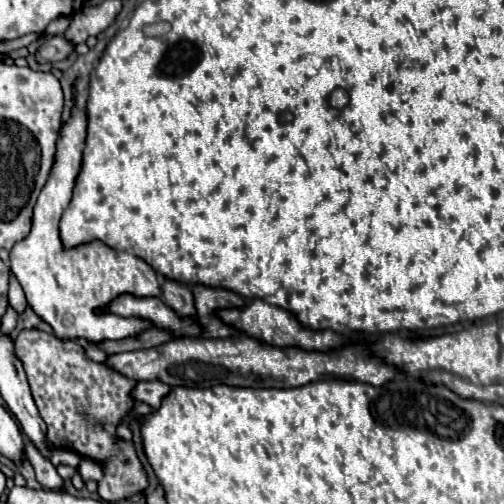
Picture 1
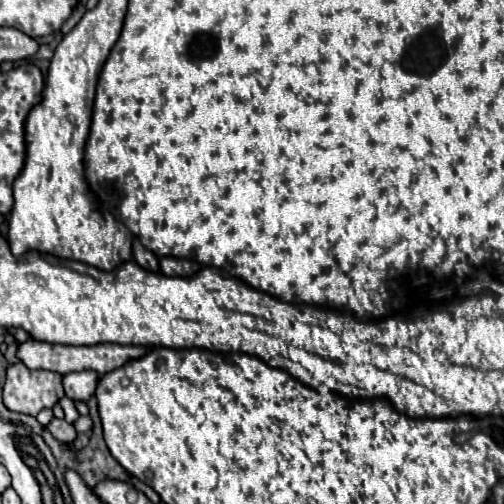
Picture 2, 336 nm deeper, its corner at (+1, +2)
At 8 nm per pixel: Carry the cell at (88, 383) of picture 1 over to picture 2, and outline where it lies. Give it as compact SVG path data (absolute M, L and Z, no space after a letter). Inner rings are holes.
M23 362L9 366L3 386L3 402L13 412L37 416L43 408L53 408L63 396L61 376L49 370L29 370Z

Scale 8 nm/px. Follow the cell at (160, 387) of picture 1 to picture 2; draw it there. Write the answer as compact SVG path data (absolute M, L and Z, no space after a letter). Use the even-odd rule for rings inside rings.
M93 370L63 374L63 390L65 390L65 396L71 398L71 400L87 402L89 396L95 394L97 380L99 380L99 374L93 372Z

